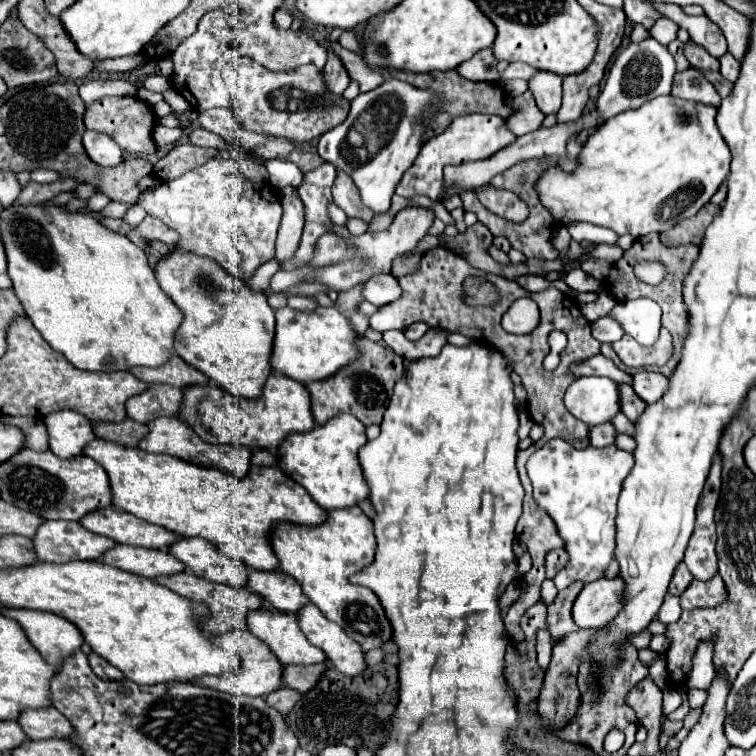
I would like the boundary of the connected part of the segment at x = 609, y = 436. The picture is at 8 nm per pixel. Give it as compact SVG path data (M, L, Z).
M601 424L601 426L595 426L591 428L591 444L593 446L609 446L609 444L615 444L615 426L613 424Z

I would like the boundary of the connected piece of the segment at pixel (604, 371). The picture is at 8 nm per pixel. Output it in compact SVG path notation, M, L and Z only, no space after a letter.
M597 354L593 358L589 358L589 362L585 360L581 366L571 368L573 374L577 376L607 376L619 384L633 384L633 376L619 370L609 358L605 358L603 354Z

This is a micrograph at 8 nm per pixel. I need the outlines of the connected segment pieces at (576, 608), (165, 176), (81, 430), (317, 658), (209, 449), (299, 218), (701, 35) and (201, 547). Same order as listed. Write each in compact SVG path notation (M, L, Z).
M617 576L613 580L601 578L593 584L585 584L573 602L573 622L579 628L599 628L605 626L621 610L621 594L625 582Z
M177 144L167 156L157 160L153 164L153 176L159 178L161 182L175 180L177 176L183 176L185 172L205 164L207 160L215 158L217 150L215 148L201 148L193 144Z
M61 410L45 416L45 426L49 430L49 448L59 458L83 456L85 446L95 438L93 422L73 410Z
M255 610L247 618L249 632L267 642L283 666L287 664L319 664L327 660L327 654L313 646L299 628L295 614Z
M161 416L157 420L149 422L149 436L145 436L145 440L139 442L139 448L145 452L153 452L153 454L169 454L173 458L197 464L197 466L205 466L205 468L217 468L223 472L229 472L233 476L237 476L241 480L241 476L247 476L249 468L251 468L251 448L245 446L215 446L215 444L207 444L203 442L185 422L177 420L177 418L167 418Z
M283 188L281 190L281 204L283 204L283 220L277 236L277 254L279 266L285 260L293 258L297 244L301 240L301 230L305 224L305 212L301 208L301 198L297 196L297 188Z
M653 4L663 16L671 18L675 24L679 24L681 28L689 30L689 36L695 44L699 46L705 46L705 50L715 56L715 58L721 58L725 52L727 52L727 42L725 42L725 36L721 34L719 26L713 24L705 14L701 16L687 16L683 12L681 6L675 6L675 4Z
M181 538L169 548L169 552L199 578L235 588L247 586L249 574L245 562L225 558L223 552L219 552L211 542L203 538Z

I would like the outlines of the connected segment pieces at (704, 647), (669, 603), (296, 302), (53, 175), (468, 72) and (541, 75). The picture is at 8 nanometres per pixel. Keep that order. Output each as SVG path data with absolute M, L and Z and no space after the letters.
M701 642L698 645L693 659L693 668L685 680L688 688L707 690L709 684L713 682L715 670L713 670L713 662L711 662L711 656L713 656L711 652L713 652L713 642Z
M667 594L665 602L663 602L661 610L659 610L657 620L659 620L659 622L663 622L663 624L673 624L673 622L677 622L677 620L679 620L681 612L683 612L683 608L681 608L681 604L679 604L679 598L677 598L677 596Z
M291 296L291 298L287 300L287 306L295 308L295 310L305 310L305 312L311 312L311 310L317 308L315 300L309 298L309 296Z
M33 170L31 172L31 180L39 182L39 184L47 184L47 182L57 180L57 178L59 178L59 174L53 170Z
M485 48L481 52L477 52L471 60L463 62L457 72L467 78L467 80L475 80L475 82L495 82L499 80L499 72L497 72L497 60L493 56L491 48Z
M537 70L537 74L533 74L527 84L531 94L535 96L539 110L543 114L557 114L557 110L561 108L561 76Z

